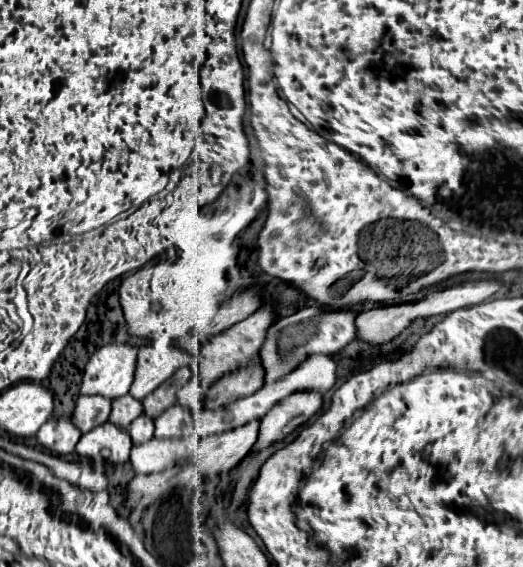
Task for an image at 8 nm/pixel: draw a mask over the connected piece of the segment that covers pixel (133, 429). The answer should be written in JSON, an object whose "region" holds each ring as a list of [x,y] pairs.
{"region":[[[140,414],[130,426],[128,426],[128,434],[132,438],[132,442],[146,442],[148,438],[154,436],[154,420],[146,414]]]}

